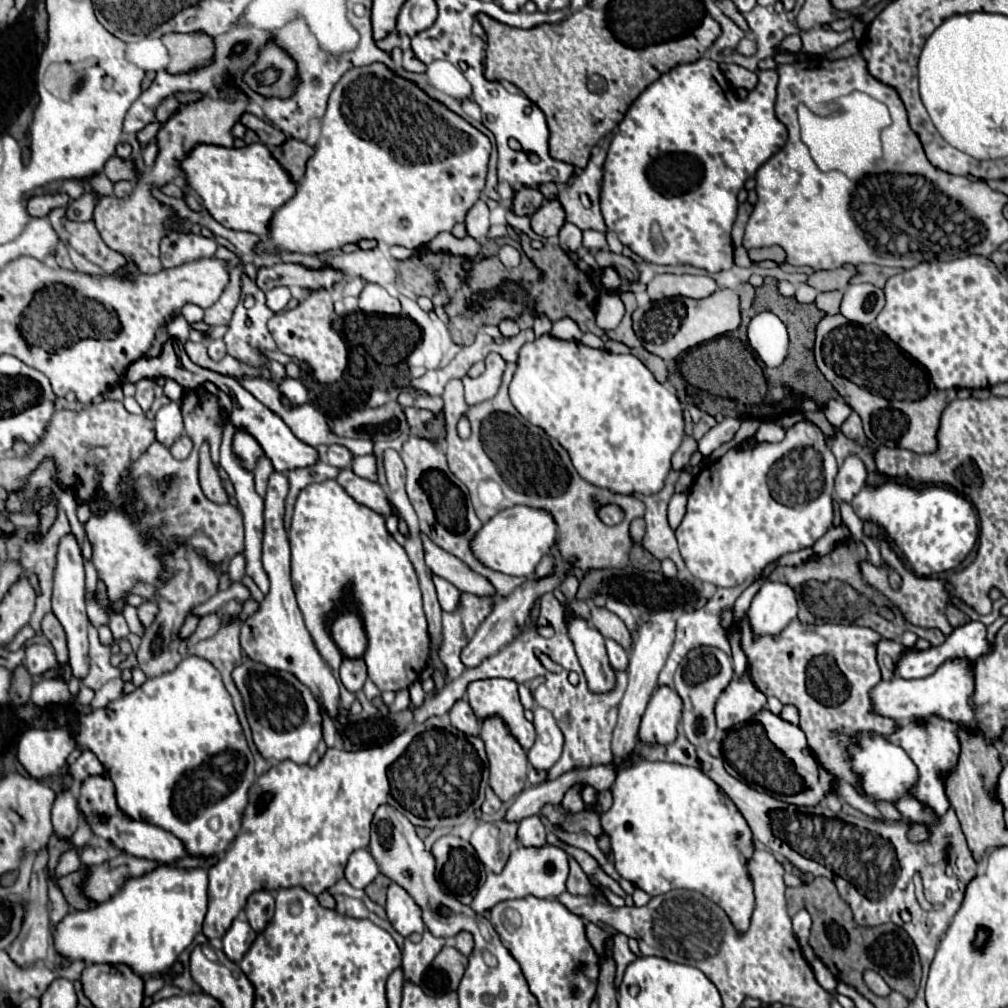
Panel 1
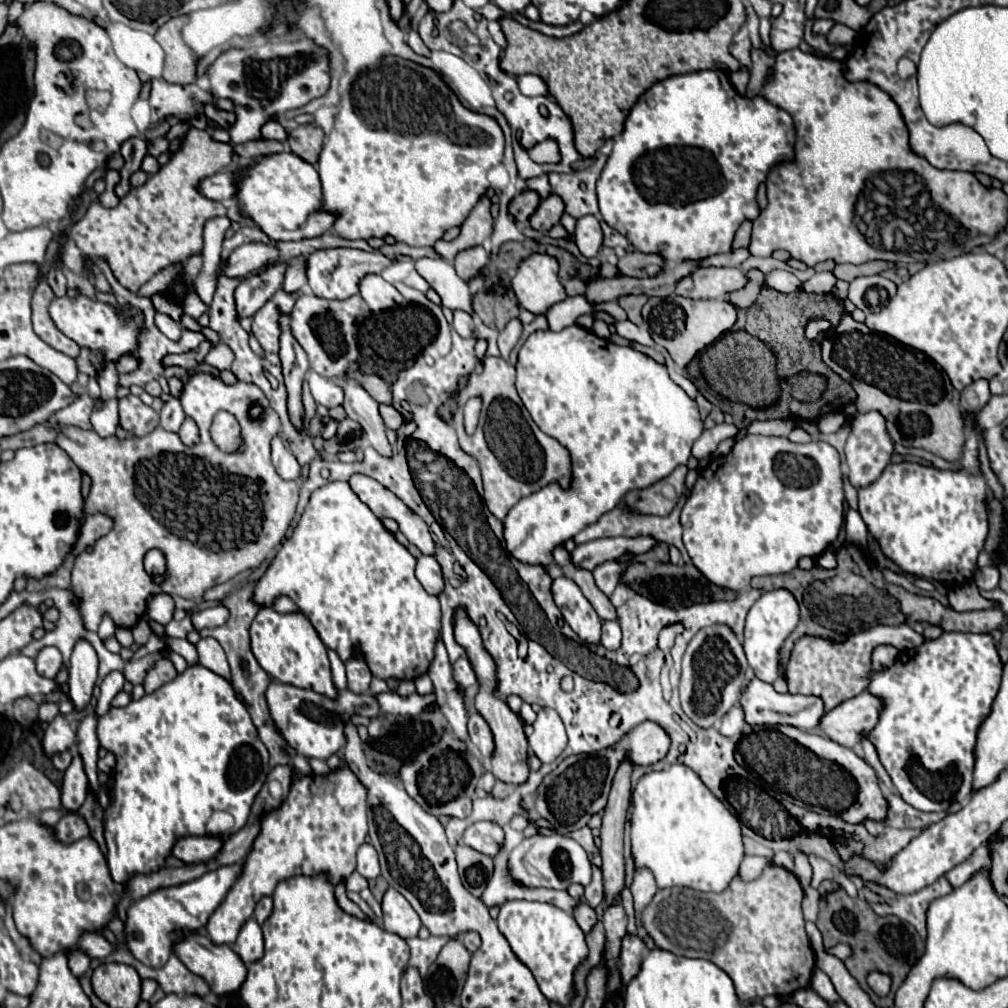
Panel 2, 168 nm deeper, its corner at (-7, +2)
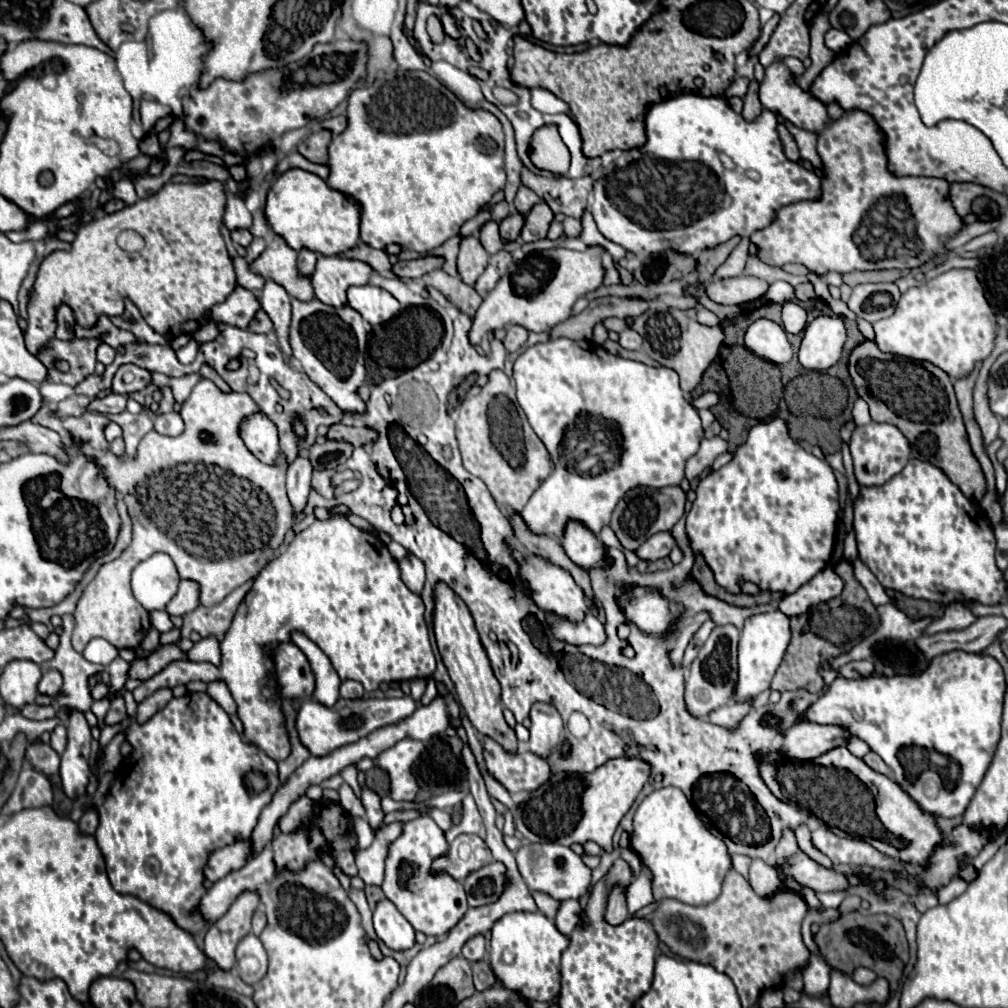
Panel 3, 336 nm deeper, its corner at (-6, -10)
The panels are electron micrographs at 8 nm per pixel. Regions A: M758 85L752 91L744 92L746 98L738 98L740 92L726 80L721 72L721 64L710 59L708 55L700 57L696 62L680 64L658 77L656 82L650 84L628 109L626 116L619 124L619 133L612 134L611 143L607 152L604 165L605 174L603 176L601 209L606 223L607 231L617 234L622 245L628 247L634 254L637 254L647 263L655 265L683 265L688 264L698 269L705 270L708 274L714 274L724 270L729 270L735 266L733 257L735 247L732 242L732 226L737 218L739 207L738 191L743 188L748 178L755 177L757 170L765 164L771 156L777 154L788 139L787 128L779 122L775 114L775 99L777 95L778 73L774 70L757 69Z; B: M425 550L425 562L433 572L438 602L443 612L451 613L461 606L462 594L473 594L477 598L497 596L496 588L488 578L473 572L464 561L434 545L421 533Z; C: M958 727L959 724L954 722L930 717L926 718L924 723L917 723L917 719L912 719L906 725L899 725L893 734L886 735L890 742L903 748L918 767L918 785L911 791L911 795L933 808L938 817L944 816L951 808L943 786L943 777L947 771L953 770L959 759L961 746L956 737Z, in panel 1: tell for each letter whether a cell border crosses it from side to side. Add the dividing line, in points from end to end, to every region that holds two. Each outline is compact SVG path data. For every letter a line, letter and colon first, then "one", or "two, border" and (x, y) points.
A: one
B: two, border (433, 575), (443, 577), (462, 593)
C: one

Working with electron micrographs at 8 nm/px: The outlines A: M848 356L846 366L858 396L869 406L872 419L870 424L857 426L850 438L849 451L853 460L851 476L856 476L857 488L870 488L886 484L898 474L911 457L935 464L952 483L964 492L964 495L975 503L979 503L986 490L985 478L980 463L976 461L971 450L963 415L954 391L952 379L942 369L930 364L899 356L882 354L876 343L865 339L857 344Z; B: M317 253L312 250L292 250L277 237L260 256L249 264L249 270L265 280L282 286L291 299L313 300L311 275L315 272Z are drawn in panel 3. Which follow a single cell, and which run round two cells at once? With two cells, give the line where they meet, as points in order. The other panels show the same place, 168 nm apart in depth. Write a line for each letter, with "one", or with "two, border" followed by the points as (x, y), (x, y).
A: two, border (872, 421), (891, 423), (909, 443), (911, 456)
B: two, border (297, 251), (296, 268), (302, 275), (310, 277)

